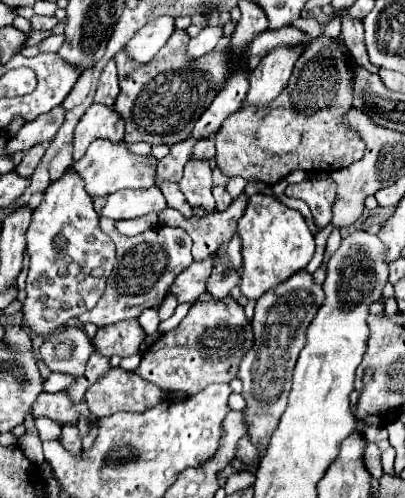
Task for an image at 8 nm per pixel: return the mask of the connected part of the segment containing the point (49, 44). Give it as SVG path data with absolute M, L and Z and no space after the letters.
M50 34L48 38L44 38L44 40L38 44L38 48L40 48L40 52L58 52L58 48L62 46L62 42L64 42L64 36Z

